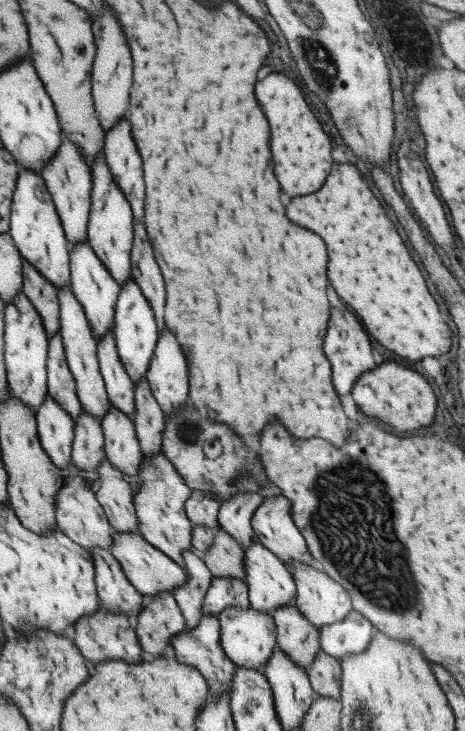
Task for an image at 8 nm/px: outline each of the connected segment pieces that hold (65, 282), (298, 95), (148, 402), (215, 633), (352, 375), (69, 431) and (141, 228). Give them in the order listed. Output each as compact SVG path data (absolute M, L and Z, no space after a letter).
M21 168L14 189L9 231L21 258L25 258L58 290L71 284L70 244L60 222L51 194L40 172Z
M270 74L256 84L256 98L270 122L270 152L274 174L290 198L316 192L332 168L330 138L312 114L300 88L282 74Z
M146 378L135 384L134 392L135 413L132 421L142 454L149 458L162 448L165 414L156 403Z
M204 615L193 628L185 628L171 639L171 650L176 658L189 666L198 669L208 683L209 696L217 698L221 692L230 691L235 673L235 664L226 656L221 645L219 617Z
M346 306L342 308L332 308L332 316L330 316L330 324L328 324L328 334L324 338L324 352L326 358L332 364L332 382L338 394L350 394L356 380L372 370L376 366L374 356L372 356L372 342L368 340L368 334L364 332L362 324L358 322L358 318L354 314L350 314L346 310Z
M46 392L45 401L36 409L35 417L42 448L64 480L69 476L75 422L59 404L56 398Z
M142 220L134 222L133 247L131 250L131 278L140 287L155 314L159 333L164 330L164 280L154 260L154 252L150 248L147 230Z

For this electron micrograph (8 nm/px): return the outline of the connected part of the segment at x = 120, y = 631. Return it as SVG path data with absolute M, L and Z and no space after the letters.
M100 606L96 613L86 615L77 620L74 625L74 644L79 648L82 656L96 665L110 658L121 658L124 662L138 664L144 659L142 649L131 618L114 613Z

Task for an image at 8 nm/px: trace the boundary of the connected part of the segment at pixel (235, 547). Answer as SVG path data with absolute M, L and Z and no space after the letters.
M221 526L216 528L216 535L211 547L202 555L210 569L211 576L225 576L245 580L245 552L243 548Z

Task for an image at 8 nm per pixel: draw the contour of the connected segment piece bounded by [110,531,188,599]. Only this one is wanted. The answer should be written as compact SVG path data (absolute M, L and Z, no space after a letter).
M113 531L112 538L110 552L118 559L130 584L137 588L144 599L150 599L150 596L165 592L165 590L173 593L177 586L182 586L187 581L188 574L185 570L170 560L170 557L161 550L154 548L139 532Z

